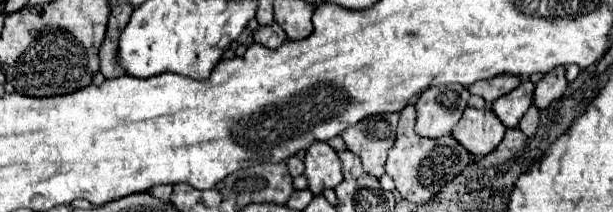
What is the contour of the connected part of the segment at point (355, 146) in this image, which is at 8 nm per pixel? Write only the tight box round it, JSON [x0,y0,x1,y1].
[341,113,399,177]

